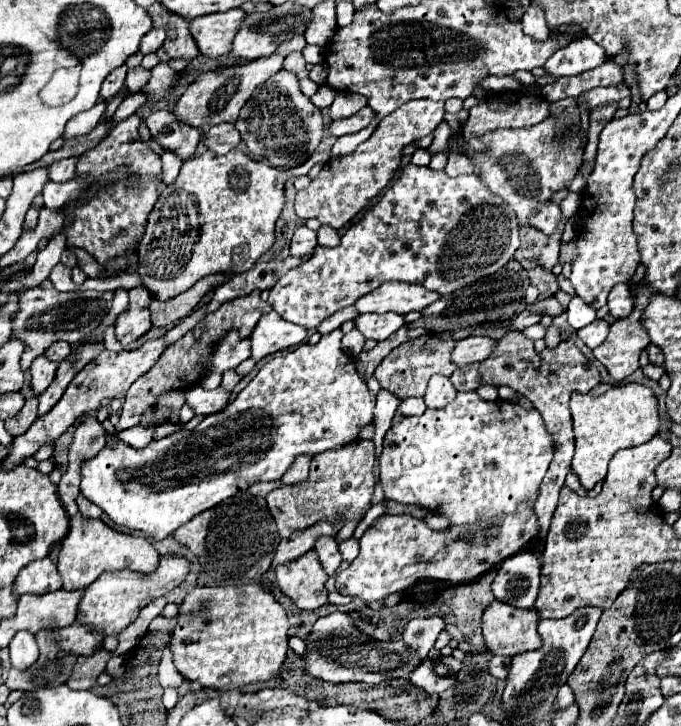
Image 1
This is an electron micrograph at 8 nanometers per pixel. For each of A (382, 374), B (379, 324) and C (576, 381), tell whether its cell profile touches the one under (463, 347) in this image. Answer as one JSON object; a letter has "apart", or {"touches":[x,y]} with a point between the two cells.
{"A":{"touches":[451,356]},"B":"apart","C":{"touches":[480,361]}}

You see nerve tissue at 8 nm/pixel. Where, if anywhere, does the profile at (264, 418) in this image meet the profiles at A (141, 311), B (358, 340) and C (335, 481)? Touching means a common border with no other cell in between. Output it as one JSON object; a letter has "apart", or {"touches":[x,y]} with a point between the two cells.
{"A":"apart","B":{"touches":[344,349]},"C":{"touches":[335,449]}}

